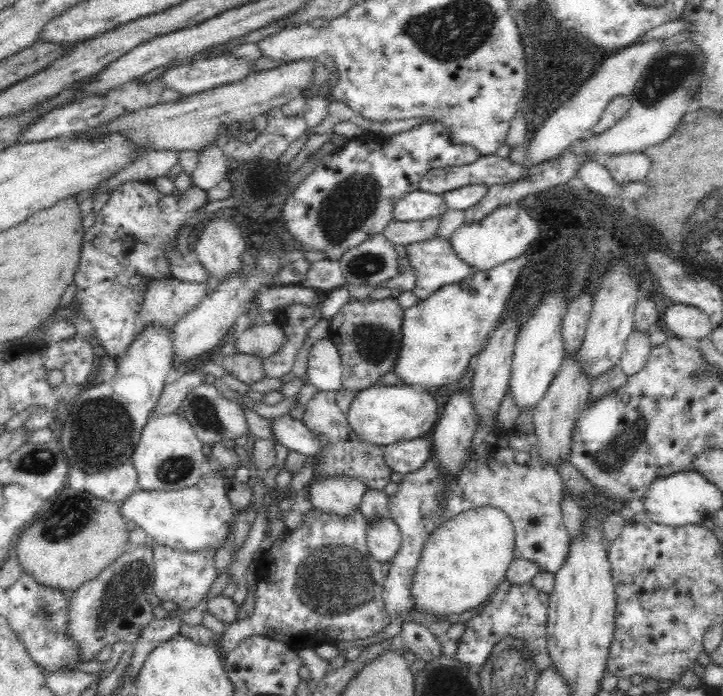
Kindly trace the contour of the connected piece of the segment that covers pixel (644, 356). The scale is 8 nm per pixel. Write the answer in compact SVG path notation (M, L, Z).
M633 325L631 333L626 339L621 359L618 362L620 367L622 367L622 371L626 373L626 376L633 375L646 364L652 348L649 331Z

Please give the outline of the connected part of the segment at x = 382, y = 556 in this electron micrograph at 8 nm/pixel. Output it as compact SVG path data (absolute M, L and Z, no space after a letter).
M390 518L367 520L366 543L368 553L378 562L389 561L400 548L400 530Z

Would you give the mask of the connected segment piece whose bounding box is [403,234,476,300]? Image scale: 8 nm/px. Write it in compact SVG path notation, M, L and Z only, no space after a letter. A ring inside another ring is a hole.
M439 234L428 240L411 242L405 246L405 251L404 266L408 266L414 271L416 286L414 286L411 292L418 300L424 300L432 292L436 292L438 288L442 288L448 284L456 284L476 271L467 264L464 264L453 253L449 240L440 237Z

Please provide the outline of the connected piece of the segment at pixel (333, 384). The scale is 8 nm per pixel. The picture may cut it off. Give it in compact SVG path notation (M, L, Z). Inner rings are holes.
M329 336L310 347L306 377L319 391L335 393L342 388L340 355Z

